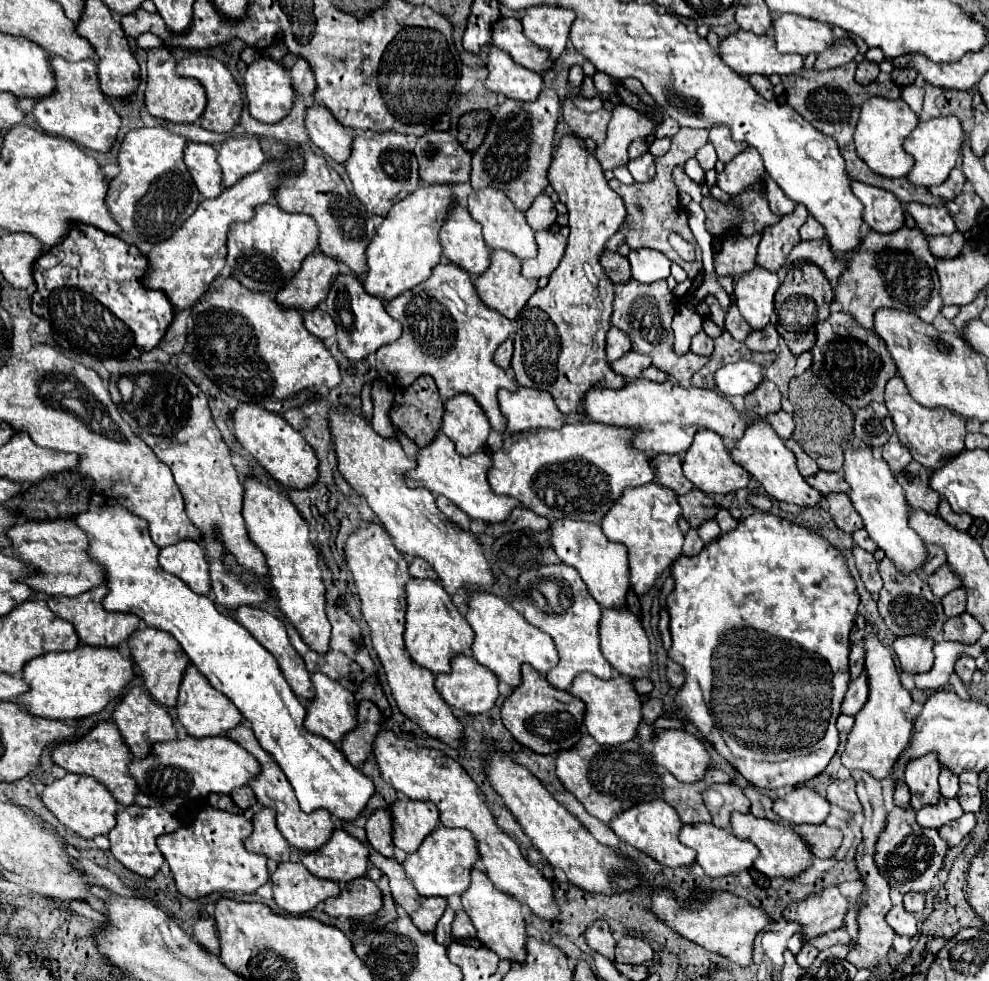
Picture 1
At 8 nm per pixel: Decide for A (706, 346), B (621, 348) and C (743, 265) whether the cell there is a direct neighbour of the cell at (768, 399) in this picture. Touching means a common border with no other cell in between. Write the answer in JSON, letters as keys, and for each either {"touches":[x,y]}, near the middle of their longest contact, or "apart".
{"A":"apart","B":"apart","C":"apart"}

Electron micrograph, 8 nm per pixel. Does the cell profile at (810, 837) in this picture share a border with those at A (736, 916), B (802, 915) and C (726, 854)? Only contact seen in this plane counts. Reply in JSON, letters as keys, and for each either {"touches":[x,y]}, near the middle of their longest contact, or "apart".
{"A":"apart","B":"apart","C":"apart"}

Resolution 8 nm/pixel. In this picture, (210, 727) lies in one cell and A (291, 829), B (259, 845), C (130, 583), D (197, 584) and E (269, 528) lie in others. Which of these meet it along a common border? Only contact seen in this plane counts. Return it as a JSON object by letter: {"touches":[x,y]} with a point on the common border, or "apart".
{"A":{"touches":[233,727]},"B":"apart","C":{"touches":[218,690]},"D":"apart","E":"apart"}

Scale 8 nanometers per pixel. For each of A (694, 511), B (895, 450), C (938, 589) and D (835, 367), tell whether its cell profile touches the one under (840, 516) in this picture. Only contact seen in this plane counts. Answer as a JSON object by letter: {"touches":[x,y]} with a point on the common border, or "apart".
{"A":"apart","B":"apart","C":"apart","D":"apart"}

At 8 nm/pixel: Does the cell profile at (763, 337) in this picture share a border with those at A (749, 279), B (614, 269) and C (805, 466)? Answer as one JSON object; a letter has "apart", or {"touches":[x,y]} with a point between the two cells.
{"A":{"touches":[762,327]},"B":"apart","C":"apart"}

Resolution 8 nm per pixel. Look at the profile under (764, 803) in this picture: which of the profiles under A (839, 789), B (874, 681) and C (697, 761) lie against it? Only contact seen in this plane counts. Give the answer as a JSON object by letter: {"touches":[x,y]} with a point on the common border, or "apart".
{"A":"apart","B":"apart","C":"apart"}

